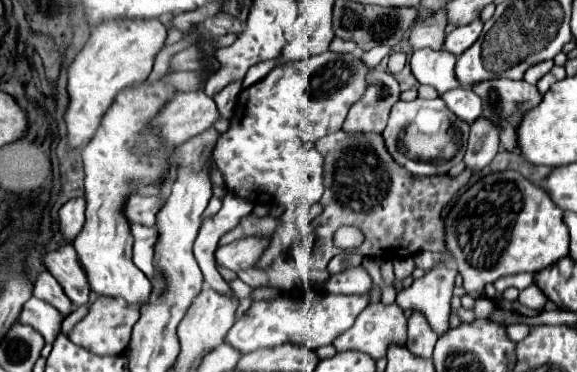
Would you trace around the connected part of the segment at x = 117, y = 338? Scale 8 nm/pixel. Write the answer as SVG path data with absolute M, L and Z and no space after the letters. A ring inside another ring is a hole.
M97 298L89 306L87 316L73 326L73 330L69 332L69 340L85 350L91 350L93 354L117 356L125 352L131 338L131 328L137 322L137 318L139 318L137 306L127 306L121 298Z

